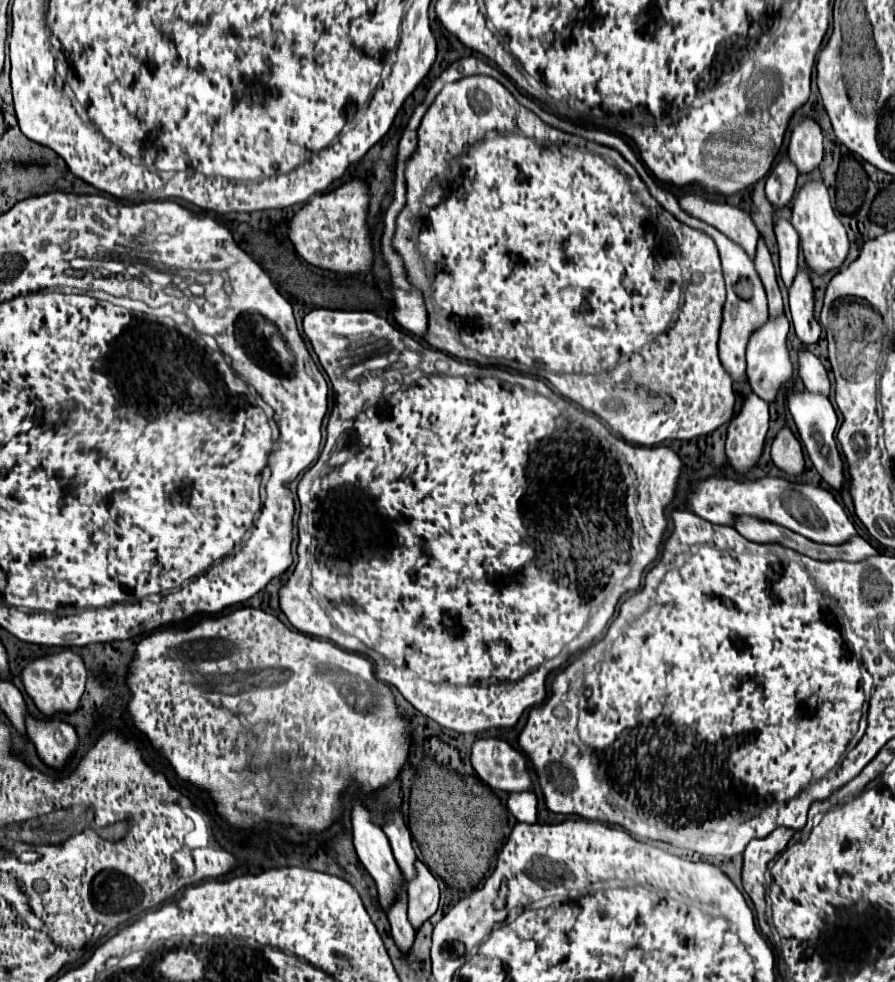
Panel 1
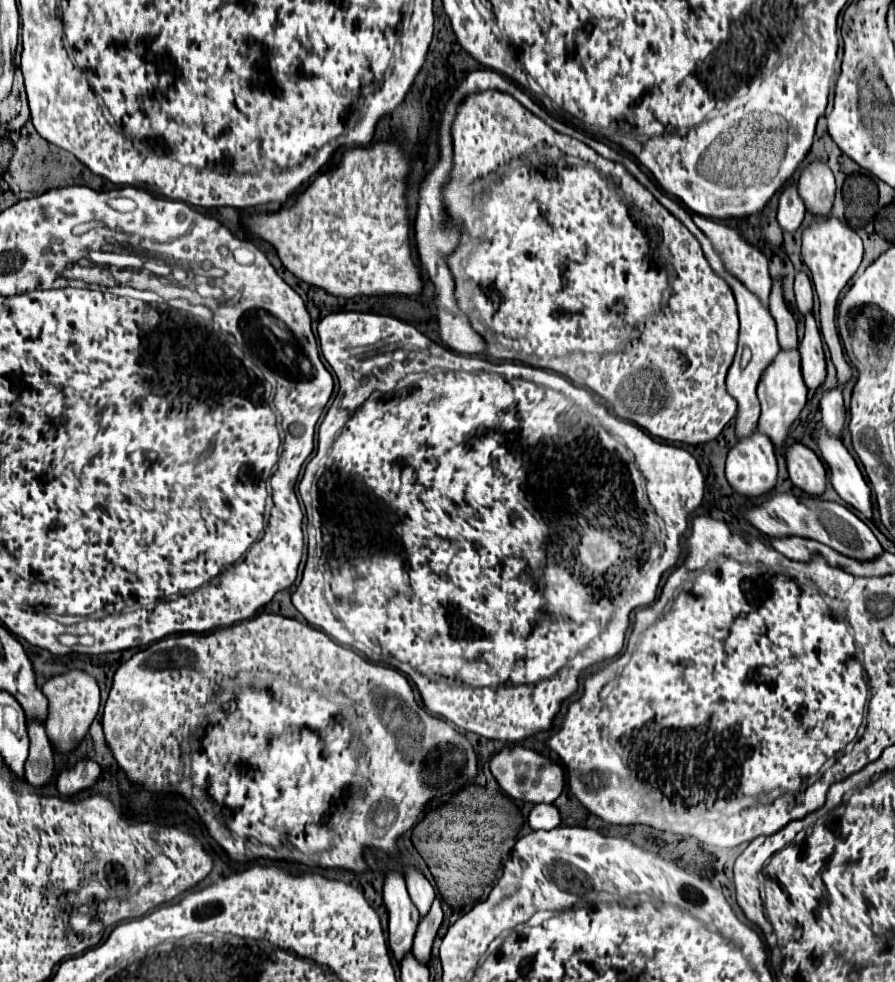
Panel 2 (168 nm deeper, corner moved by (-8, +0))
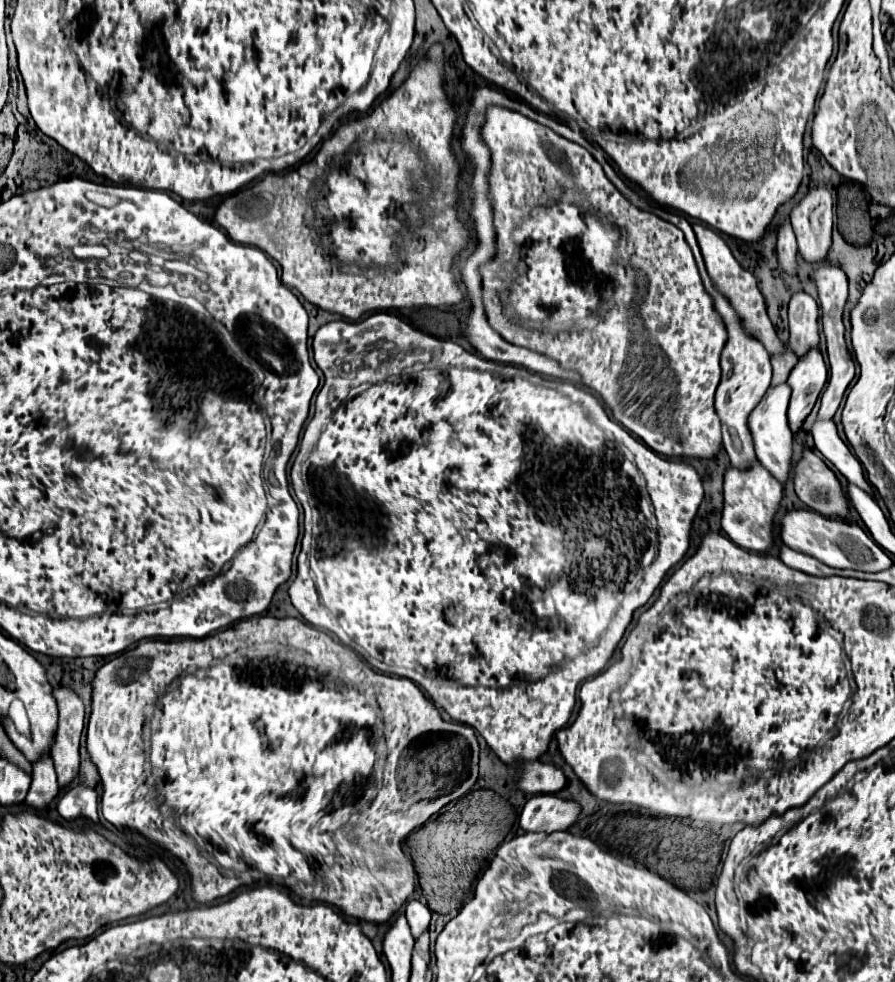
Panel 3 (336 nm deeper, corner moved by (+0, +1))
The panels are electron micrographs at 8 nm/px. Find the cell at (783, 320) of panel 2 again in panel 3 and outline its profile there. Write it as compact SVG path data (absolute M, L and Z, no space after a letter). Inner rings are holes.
M786 347L786 353L784 355L774 355L772 357L772 369L774 369L774 375L772 375L772 387L774 385L780 385L788 379L790 375L790 369L794 369L794 365L798 363L798 359L794 357L794 353Z

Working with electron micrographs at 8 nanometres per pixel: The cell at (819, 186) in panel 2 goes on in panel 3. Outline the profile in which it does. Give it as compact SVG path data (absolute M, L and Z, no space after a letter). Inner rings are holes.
M818 187L810 191L792 211L792 227L798 239L798 249L804 261L816 265L828 257L832 245L832 195L828 189Z

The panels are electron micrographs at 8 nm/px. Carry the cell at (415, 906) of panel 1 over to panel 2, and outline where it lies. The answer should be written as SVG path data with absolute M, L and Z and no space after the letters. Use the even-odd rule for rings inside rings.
M436 896L426 918L420 918L420 924L418 924L418 930L414 936L414 944L412 944L412 952L420 962L430 960L432 942L434 942L434 936L436 936L440 924L442 924L442 898Z

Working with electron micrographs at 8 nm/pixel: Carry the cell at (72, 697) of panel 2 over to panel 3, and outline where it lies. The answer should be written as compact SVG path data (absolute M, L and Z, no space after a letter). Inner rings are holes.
M56 689L54 697L58 701L60 721L56 739L52 745L52 761L58 773L60 787L66 787L72 783L72 779L78 775L80 769L80 733L84 727L84 703L82 699L68 689Z

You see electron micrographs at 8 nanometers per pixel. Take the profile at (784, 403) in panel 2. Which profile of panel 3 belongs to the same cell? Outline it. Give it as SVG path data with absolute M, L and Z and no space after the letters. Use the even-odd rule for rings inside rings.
M784 383L784 385L778 385L778 387L770 387L770 389L766 391L766 395L762 397L762 401L758 403L758 407L752 411L750 419L748 419L758 461L760 461L782 485L786 485L788 475L790 475L790 469L792 469L792 431L790 431L788 419L786 419L788 401L790 401L790 387L788 387L786 383Z

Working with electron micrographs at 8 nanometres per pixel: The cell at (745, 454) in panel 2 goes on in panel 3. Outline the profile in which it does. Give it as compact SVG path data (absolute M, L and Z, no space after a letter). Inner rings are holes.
M758 461L752 465L752 469L746 471L728 467L724 475L722 529L742 549L764 553L774 545L774 517L780 509L780 501L782 485L770 473L766 473L766 469Z

